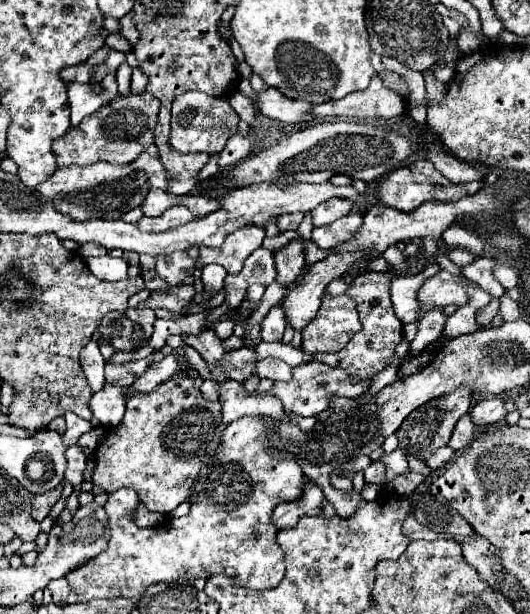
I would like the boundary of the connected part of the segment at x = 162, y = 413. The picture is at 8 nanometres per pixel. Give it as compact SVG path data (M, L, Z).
M173 377L157 385L157 389L151 393L137 393L127 399L127 411L123 421L117 427L109 429L105 441L95 449L93 483L99 485L105 493L113 493L121 487L131 487L137 491L141 503L149 511L167 515L179 503L189 499L191 485L197 473L217 451L217 445L221 441L221 429L225 429L225 423L221 421L221 403L203 399L201 391L195 389L193 379Z

